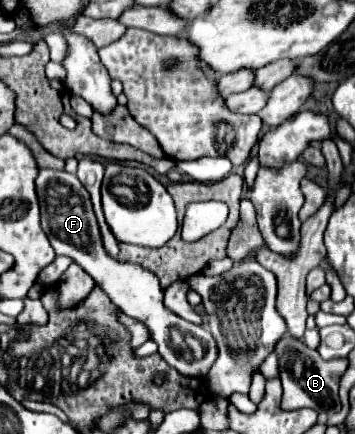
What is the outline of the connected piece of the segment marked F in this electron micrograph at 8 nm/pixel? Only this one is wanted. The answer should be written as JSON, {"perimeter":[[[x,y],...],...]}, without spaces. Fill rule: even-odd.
{"perimeter":[[[40,168],[40,174],[36,178],[36,192],[42,208],[42,230],[48,234],[56,256],[68,256],[76,260],[76,264],[80,264],[102,286],[108,298],[126,316],[142,320],[152,330],[152,340],[158,344],[160,356],[172,368],[176,368],[184,376],[206,376],[218,354],[212,334],[206,328],[176,318],[176,314],[164,310],[164,294],[160,290],[156,274],[142,268],[140,264],[116,262],[106,254],[88,192],[84,190],[76,174]]]}

